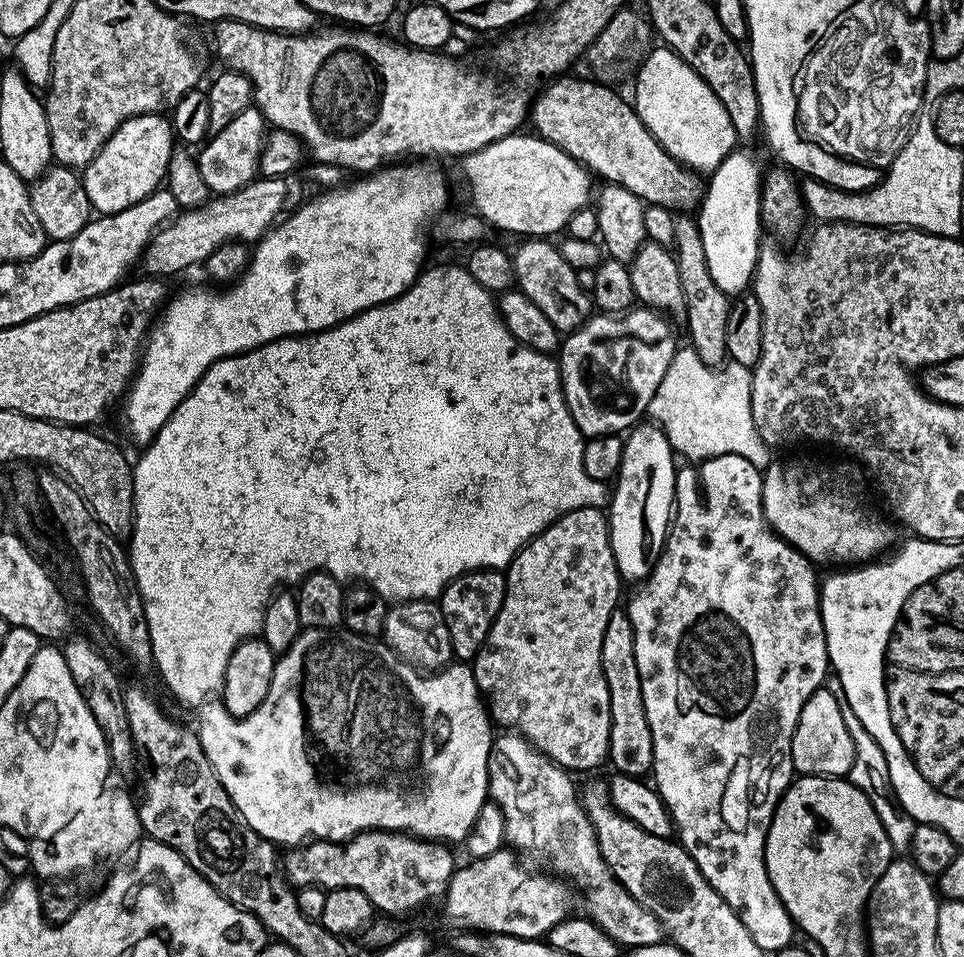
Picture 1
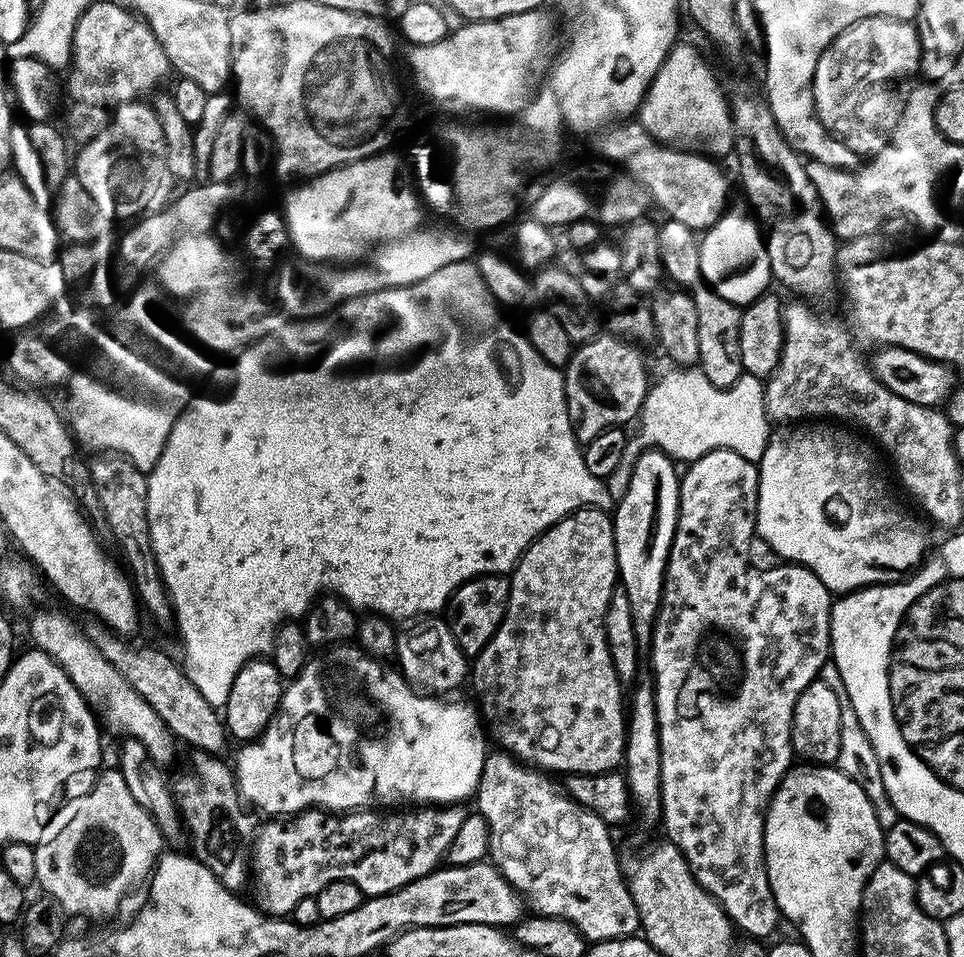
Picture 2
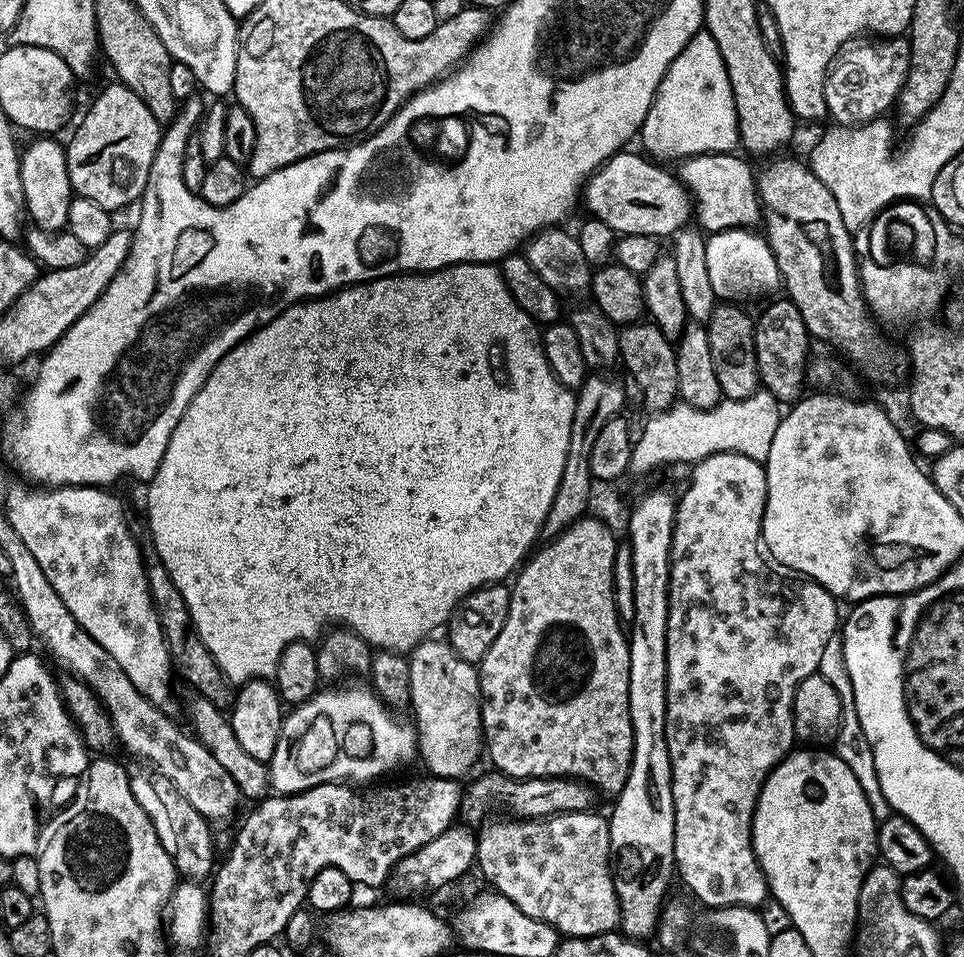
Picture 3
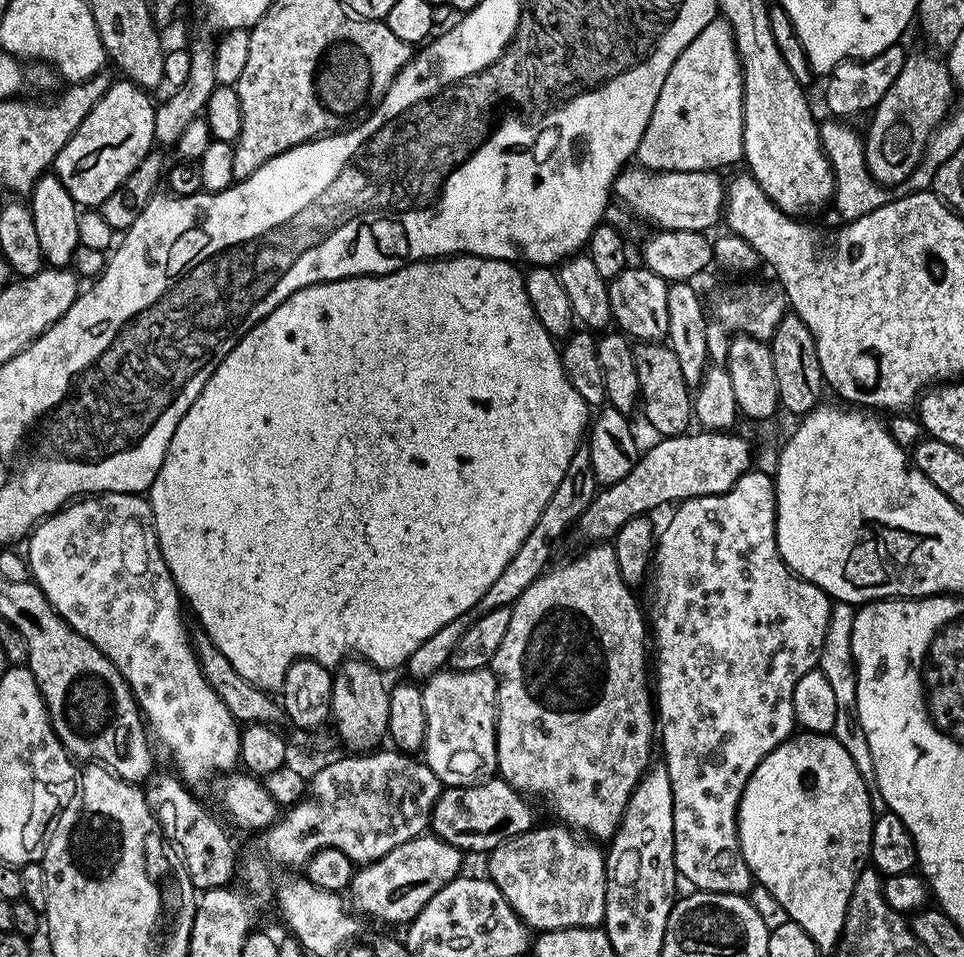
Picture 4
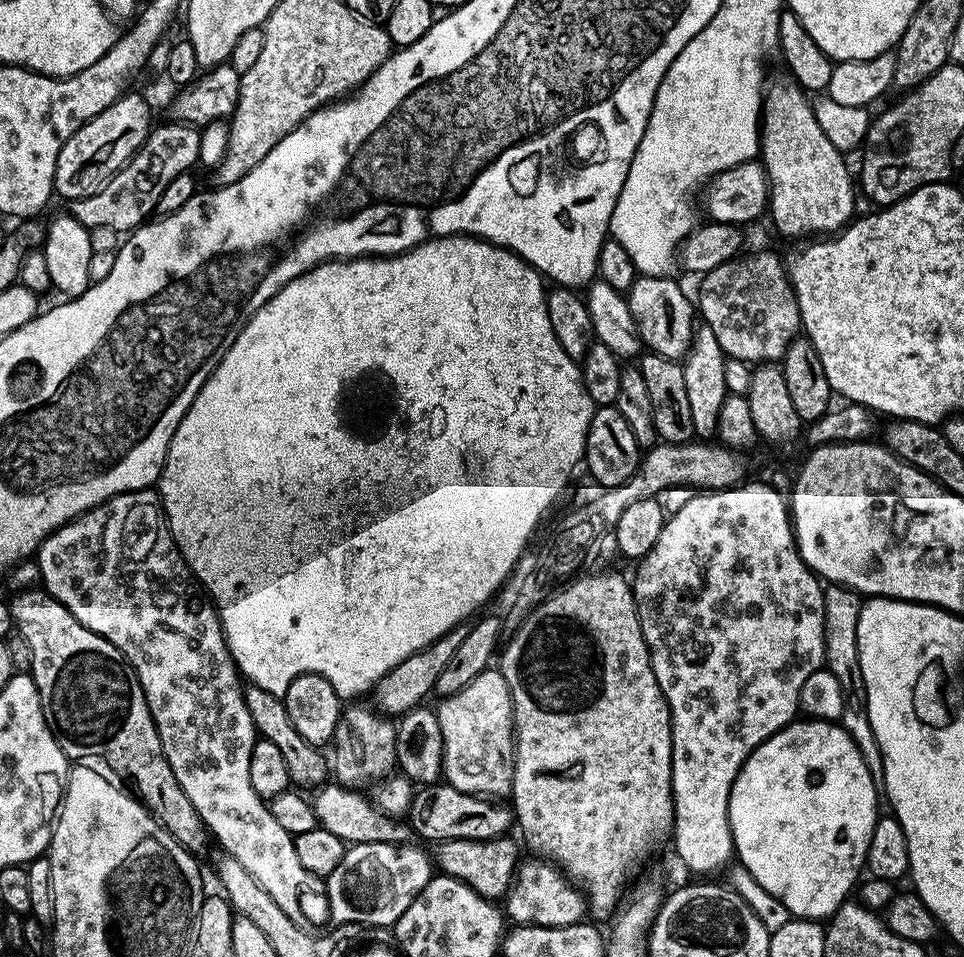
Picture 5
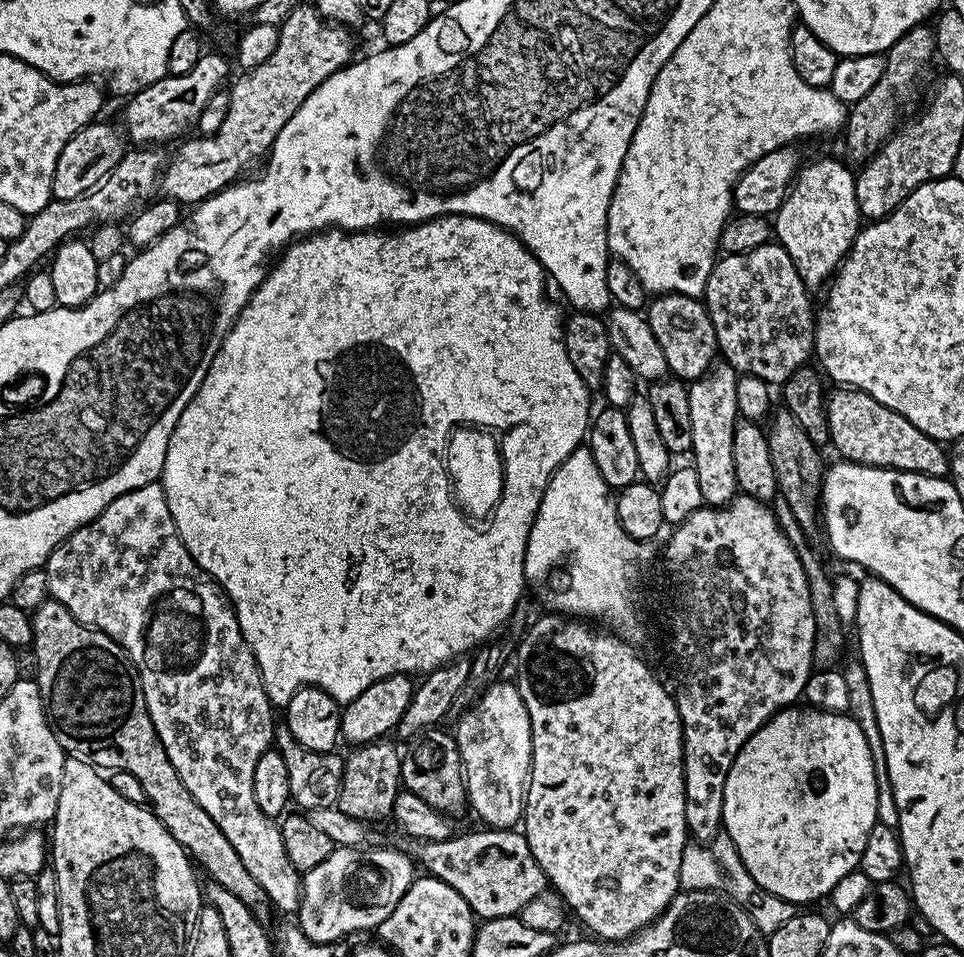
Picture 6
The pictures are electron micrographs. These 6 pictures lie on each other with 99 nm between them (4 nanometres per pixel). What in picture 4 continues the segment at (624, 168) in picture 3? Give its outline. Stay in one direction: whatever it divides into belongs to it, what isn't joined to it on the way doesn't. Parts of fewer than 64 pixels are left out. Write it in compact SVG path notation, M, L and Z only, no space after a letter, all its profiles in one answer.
M643 166L625 167L616 178L614 196L630 211L644 220L656 224L657 229L690 230L707 233L721 223L726 203L726 180L716 170L690 170L689 172L654 172Z

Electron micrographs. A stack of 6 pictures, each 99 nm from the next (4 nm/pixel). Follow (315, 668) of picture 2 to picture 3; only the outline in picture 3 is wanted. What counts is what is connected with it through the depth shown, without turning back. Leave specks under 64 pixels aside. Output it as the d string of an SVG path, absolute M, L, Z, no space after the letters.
M332 686L329 692L317 691L305 704L295 705L285 715L280 726L278 746L270 761L270 784L277 793L291 794L305 792L319 784L339 784L341 782L376 782L387 772L408 764L418 756L418 733L411 723L403 724L391 716L389 705L385 704L371 687L340 688Z

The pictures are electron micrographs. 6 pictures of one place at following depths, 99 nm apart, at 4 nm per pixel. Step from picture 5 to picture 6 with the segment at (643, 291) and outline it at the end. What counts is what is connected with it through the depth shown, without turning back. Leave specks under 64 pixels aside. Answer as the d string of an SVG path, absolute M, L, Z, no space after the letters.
M661 293L647 303L644 316L654 338L657 338L659 346L662 347L669 373L675 379L691 382L704 376L717 361L717 335L713 323L710 322L708 309L697 297Z

